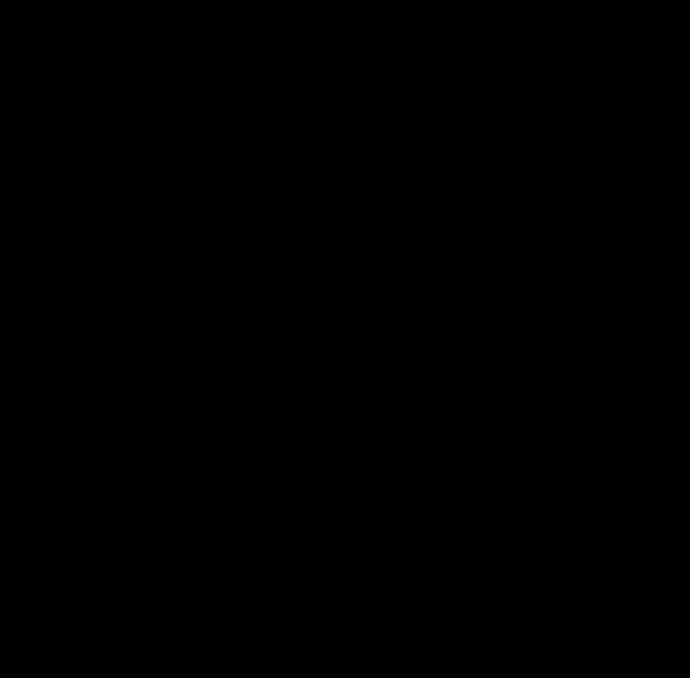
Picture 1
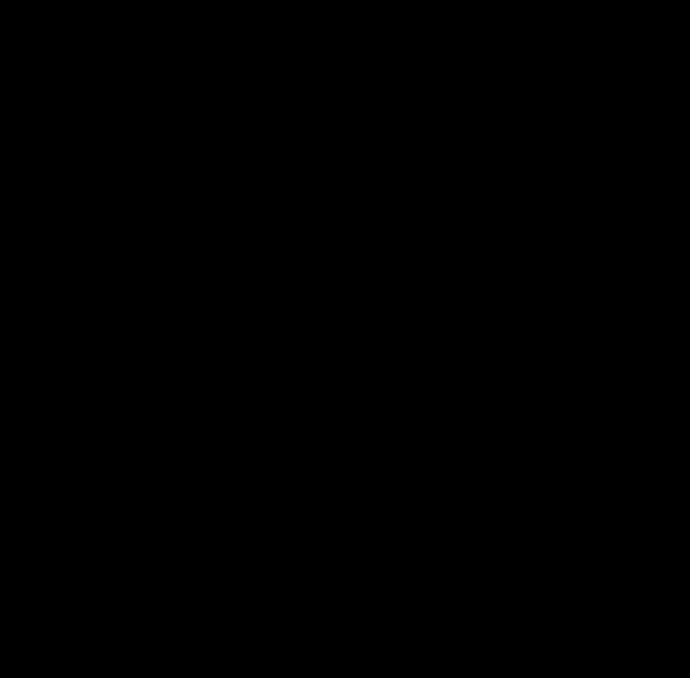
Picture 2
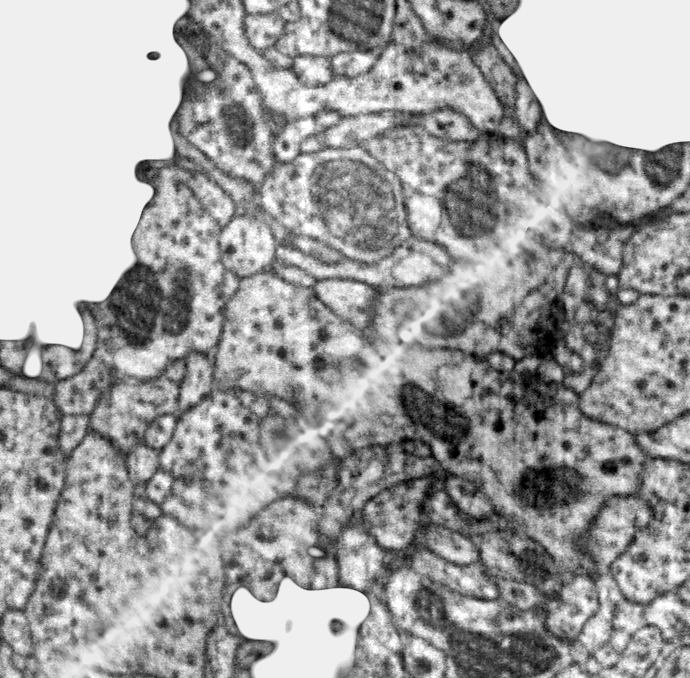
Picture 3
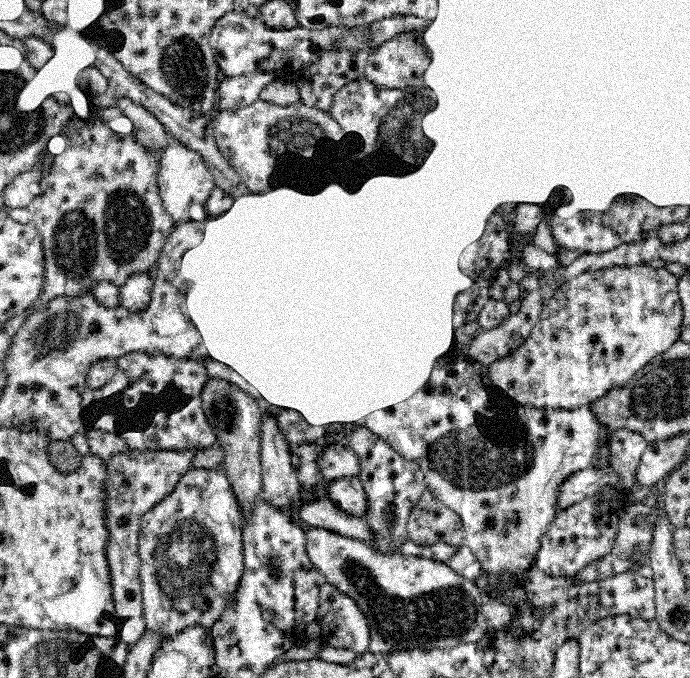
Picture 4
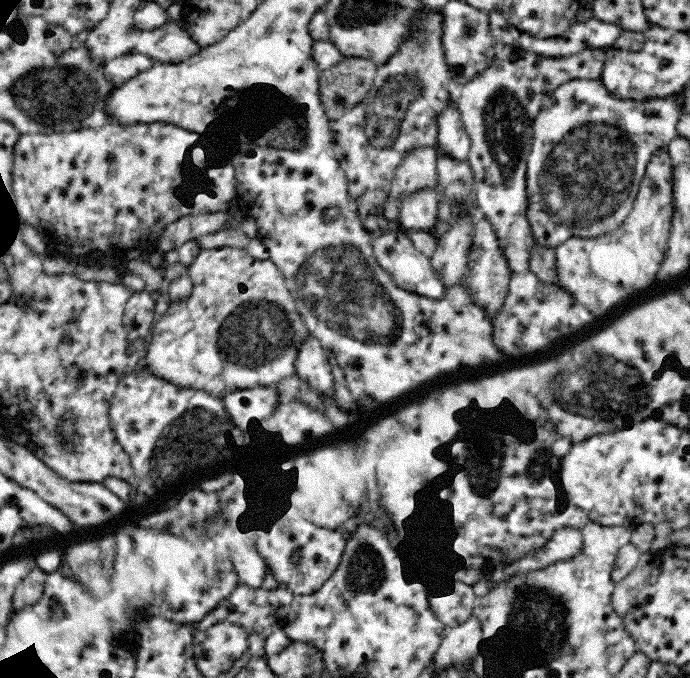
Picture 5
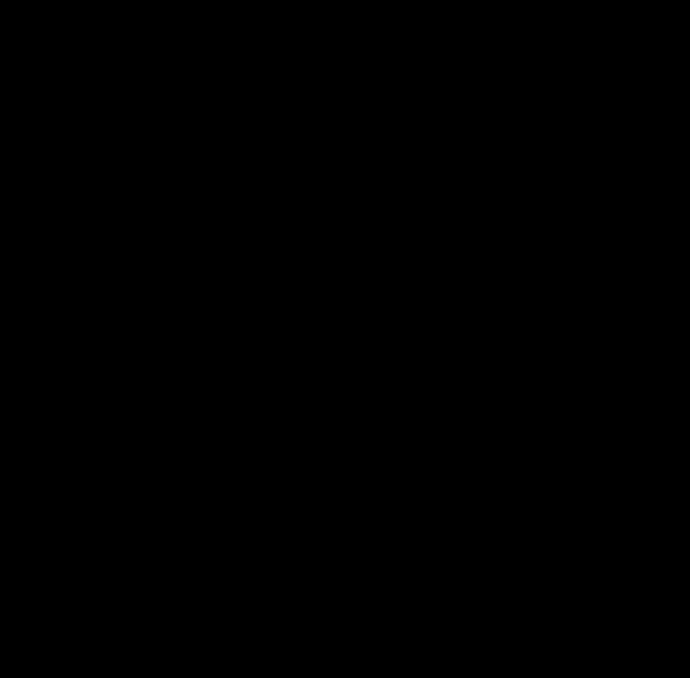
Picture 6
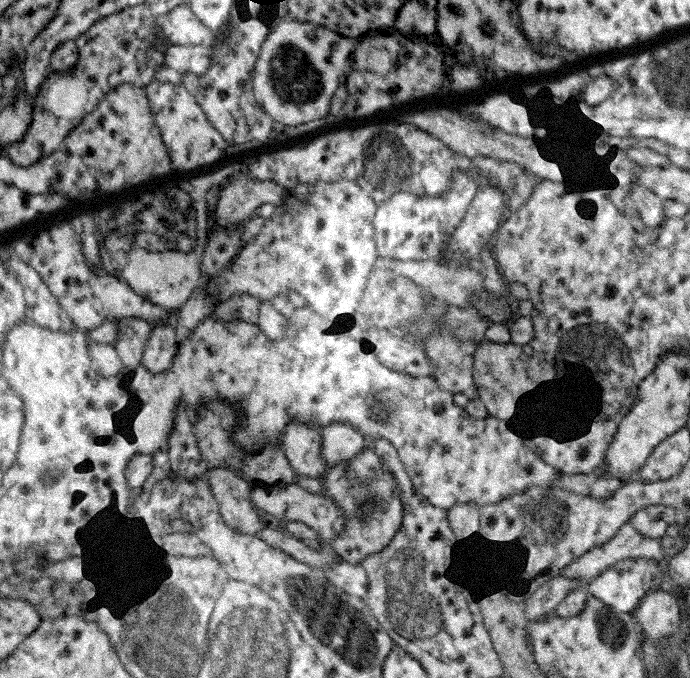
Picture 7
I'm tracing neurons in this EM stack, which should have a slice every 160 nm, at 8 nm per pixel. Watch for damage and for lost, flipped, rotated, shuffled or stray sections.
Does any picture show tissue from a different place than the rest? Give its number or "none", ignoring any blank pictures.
none

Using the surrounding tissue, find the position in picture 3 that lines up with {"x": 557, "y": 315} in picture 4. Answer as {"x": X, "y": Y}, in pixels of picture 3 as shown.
{"x": 628, "y": 348}

